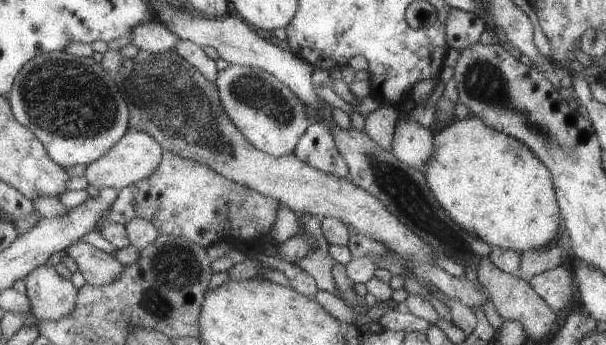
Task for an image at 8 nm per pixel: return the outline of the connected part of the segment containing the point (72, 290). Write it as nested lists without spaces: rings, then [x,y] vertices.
[[[40,266],[25,282],[26,294],[32,304],[31,313],[38,321],[59,322],[76,309],[79,289],[73,281],[61,277],[54,266]]]

